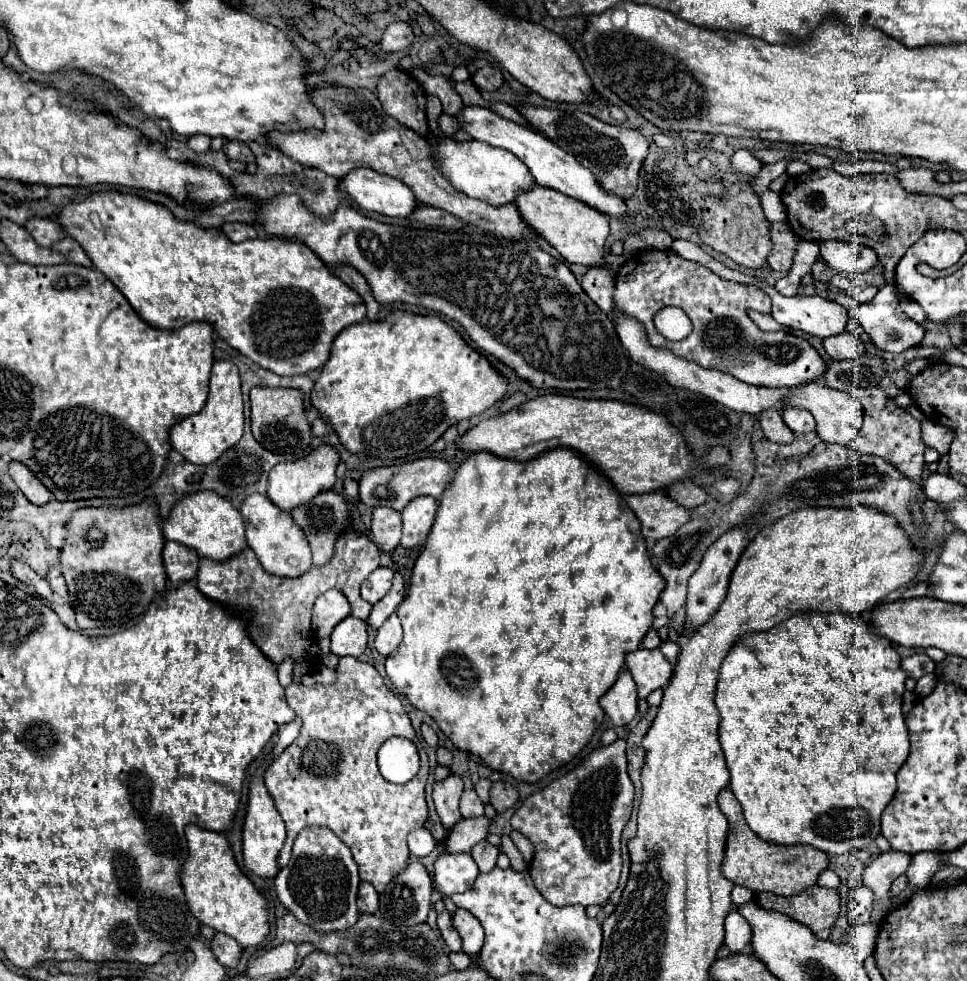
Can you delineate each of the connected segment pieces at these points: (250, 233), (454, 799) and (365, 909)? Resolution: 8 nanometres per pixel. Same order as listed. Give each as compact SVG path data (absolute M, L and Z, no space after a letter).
M227 223L221 227L221 231L233 241L233 243L243 243L243 241L249 241L249 239L255 239L257 237L257 231L253 225L243 225L243 223Z
M449 775L443 781L437 781L433 787L433 801L437 815L445 829L451 829L459 819L459 799L463 793L463 781L459 775Z
M361 883L359 885L357 907L359 907L359 913L375 913L379 909L379 895L373 889L371 883Z

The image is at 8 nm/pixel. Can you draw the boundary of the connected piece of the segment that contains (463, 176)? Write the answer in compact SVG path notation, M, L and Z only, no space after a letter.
M431 133L427 135L427 141L435 151L435 163L439 165L439 169L443 169L443 175L455 185L455 189L469 193L469 197L473 199L481 199L491 205L515 203L519 191L527 191L535 185L535 179L531 177L529 169L515 155L511 155L511 151L479 141L455 143L451 137L443 139L441 143L435 143Z

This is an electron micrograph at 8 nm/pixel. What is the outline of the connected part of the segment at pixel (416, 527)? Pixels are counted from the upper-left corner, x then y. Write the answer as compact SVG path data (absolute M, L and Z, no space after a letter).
M415 497L407 509L401 511L403 515L403 539L401 545L411 549L425 543L431 525L435 521L437 503L433 497Z

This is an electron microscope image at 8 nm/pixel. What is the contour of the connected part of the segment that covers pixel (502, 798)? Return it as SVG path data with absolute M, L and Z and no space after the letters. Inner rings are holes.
M493 783L491 787L491 805L495 807L497 813L503 813L507 809L511 809L519 799L519 793L517 789L511 785L511 783Z

